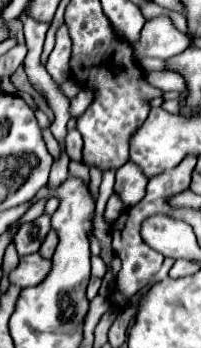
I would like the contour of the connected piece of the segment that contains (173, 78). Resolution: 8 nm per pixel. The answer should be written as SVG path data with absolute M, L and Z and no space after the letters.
M143 71L145 77L149 77L149 85L157 87L161 91L177 91L183 93L185 91L185 79L177 73L169 73L169 71Z

